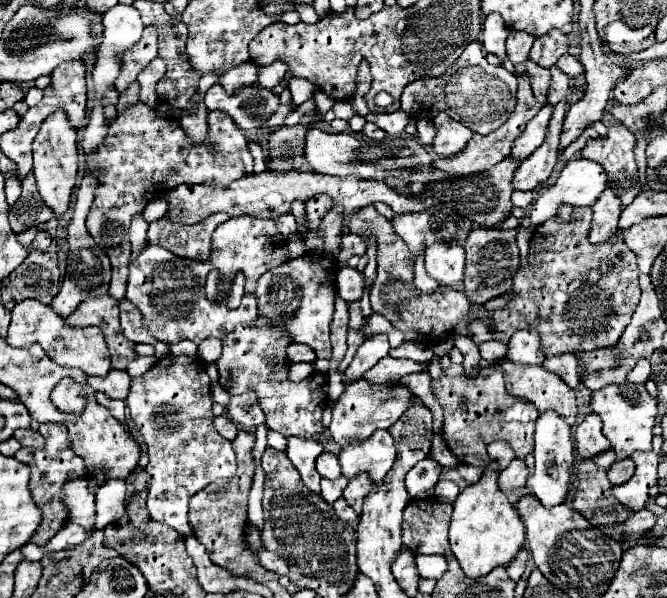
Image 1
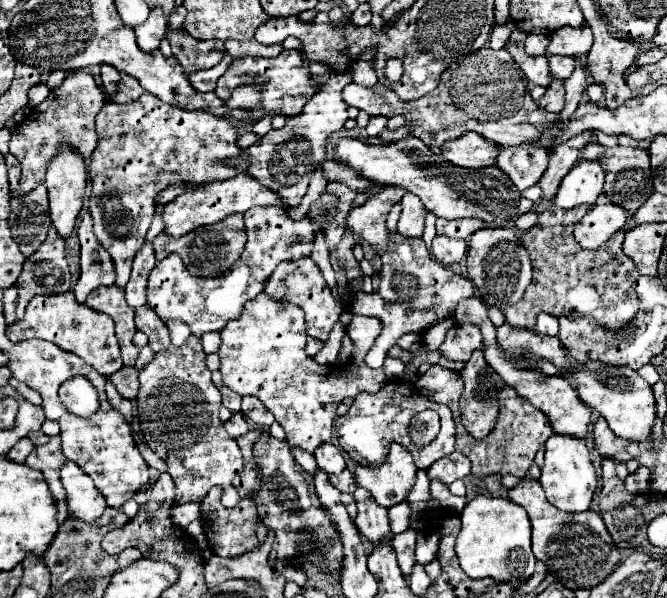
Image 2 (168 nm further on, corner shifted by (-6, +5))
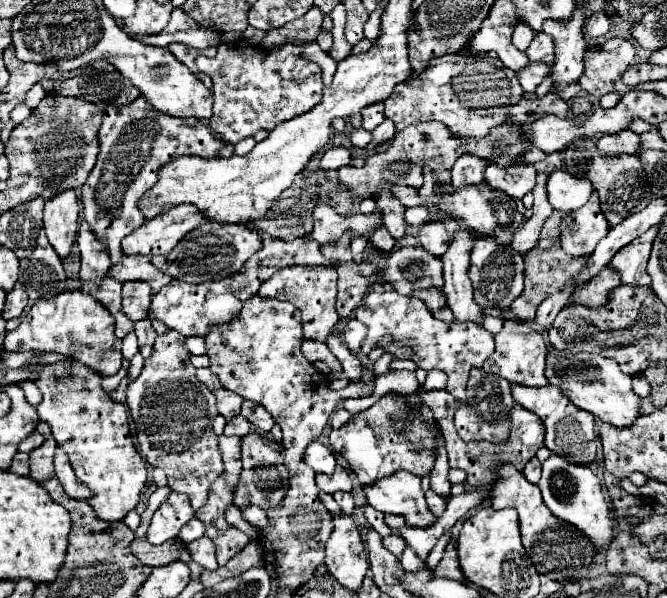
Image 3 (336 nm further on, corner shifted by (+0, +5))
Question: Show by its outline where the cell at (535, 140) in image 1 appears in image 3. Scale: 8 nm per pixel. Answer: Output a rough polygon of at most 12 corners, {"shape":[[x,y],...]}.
{"shape":[[532,163],[500,169],[488,165],[484,173],[492,189],[522,199],[534,189],[536,169]]}

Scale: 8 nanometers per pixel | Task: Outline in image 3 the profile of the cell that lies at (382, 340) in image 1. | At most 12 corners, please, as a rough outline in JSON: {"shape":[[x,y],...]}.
{"shape":[[374,283],[354,317],[362,353],[384,347],[442,369],[466,397],[472,367],[494,351],[478,323],[444,323],[390,283]]}

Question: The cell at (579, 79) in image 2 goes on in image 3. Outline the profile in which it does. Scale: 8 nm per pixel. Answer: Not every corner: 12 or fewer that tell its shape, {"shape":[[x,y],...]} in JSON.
{"shape":[[584,19],[546,21],[556,61],[550,75],[564,91],[584,73]]}

